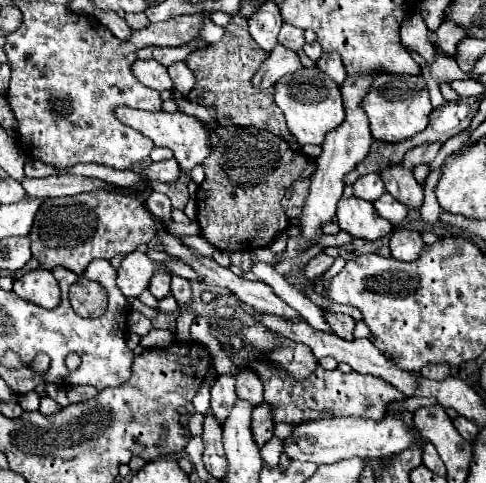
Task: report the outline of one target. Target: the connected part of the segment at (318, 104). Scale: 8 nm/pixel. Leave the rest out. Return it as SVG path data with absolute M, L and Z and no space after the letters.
M303 68L295 74L283 76L275 84L275 104L283 110L287 118L287 126L301 146L323 144L325 134L335 130L345 118L339 86L317 68Z

